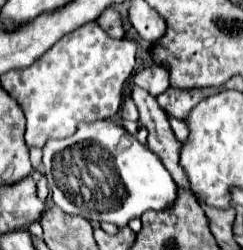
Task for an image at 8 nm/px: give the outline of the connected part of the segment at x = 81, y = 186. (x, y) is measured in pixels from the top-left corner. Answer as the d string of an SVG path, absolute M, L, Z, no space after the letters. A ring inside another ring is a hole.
M108 119L90 125L82 123L74 135L46 141L42 163L52 201L62 211L80 215L92 223L108 221L124 227L144 211L164 211L176 201L178 187L160 159L122 125Z

